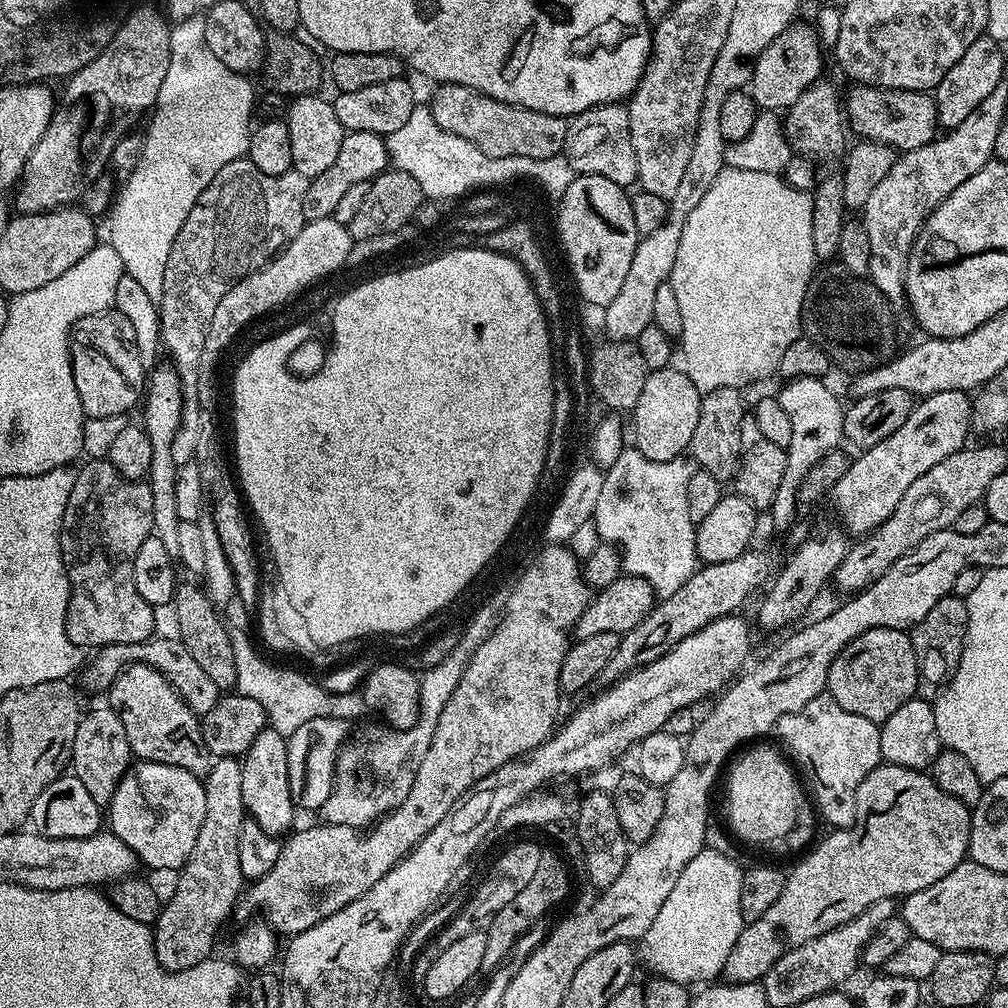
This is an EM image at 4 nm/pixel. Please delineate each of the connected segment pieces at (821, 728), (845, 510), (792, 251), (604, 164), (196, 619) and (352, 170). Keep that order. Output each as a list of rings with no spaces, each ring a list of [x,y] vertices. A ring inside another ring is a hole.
[[[821,694],[806,702],[802,710],[778,718],[774,732],[796,755],[795,763],[798,768],[800,763],[799,771],[810,789],[819,819],[832,824],[828,826],[836,830],[851,828],[856,823],[858,786],[862,786],[862,778],[882,762],[877,724],[870,722],[870,718],[862,718],[862,714],[842,710],[832,696]]]
[[[942,390],[933,396],[923,397],[913,407],[910,418],[906,418],[906,422],[902,422],[902,426],[898,426],[886,442],[863,449],[860,457],[849,463],[846,474],[838,478],[832,487],[830,500],[840,507],[839,523],[849,533],[867,534],[889,520],[894,514],[894,506],[902,502],[902,494],[906,494],[914,478],[926,474],[926,470],[938,466],[942,458],[950,458],[950,454],[965,447],[969,443],[971,428],[972,400],[969,393]]]
[[[725,166],[718,178],[714,178],[714,186],[706,190],[702,202],[690,210],[690,218],[686,218],[686,226],[682,226],[682,238],[678,246],[678,258],[672,267],[670,283],[674,294],[678,297],[678,306],[682,309],[682,334],[678,338],[678,352],[684,355],[682,370],[690,382],[703,394],[719,388],[740,388],[751,380],[760,380],[763,376],[775,373],[782,362],[782,354],[786,354],[786,346],[790,342],[801,339],[802,329],[800,315],[802,302],[806,298],[808,284],[814,275],[814,265],[817,263],[814,254],[814,222],[812,221],[813,193],[803,192],[788,184],[780,174],[762,173],[761,170],[744,170]],[[732,276],[740,280],[740,284],[732,284]]]
[[[623,103],[599,104],[571,117],[564,152],[573,173],[610,178],[610,182],[622,189],[637,183],[634,142],[630,142],[630,118]]]
[[[177,583],[176,592],[172,596],[170,605],[171,611],[176,611],[176,628],[178,638],[190,650],[202,666],[202,670],[214,681],[214,686],[221,690],[232,690],[236,686],[236,671],[234,670],[234,650],[232,649],[232,637],[229,629],[224,629],[224,624],[220,621],[217,605],[213,604],[199,583],[184,584]]]
[[[366,130],[345,131],[342,138],[342,150],[338,150],[334,163],[326,170],[322,170],[322,174],[313,176],[308,181],[306,198],[302,198],[305,221],[327,220],[335,217],[338,201],[346,194],[346,190],[359,184],[368,184],[374,177],[382,175],[389,164],[385,137],[370,134]]]

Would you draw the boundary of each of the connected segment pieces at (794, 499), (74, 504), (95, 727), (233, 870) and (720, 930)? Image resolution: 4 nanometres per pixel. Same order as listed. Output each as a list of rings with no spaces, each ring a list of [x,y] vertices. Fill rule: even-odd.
[[[811,376],[787,381],[784,389],[778,392],[778,398],[786,409],[786,414],[794,422],[794,438],[790,438],[787,448],[786,474],[782,478],[782,486],[778,486],[778,494],[774,494],[774,502],[770,509],[772,520],[780,528],[788,528],[796,520],[800,483],[805,474],[821,460],[827,452],[839,449],[844,440],[845,405],[824,385],[823,379]]]
[[[88,458],[83,461],[84,465],[76,468],[76,477],[74,478],[74,486],[70,489],[70,498],[66,498],[66,510],[62,518],[62,526],[60,527],[60,553],[62,554],[62,562],[66,566],[66,574],[68,575],[68,609],[66,610],[66,634],[70,638],[70,642],[74,642],[82,650],[95,650],[97,648],[105,648],[111,644],[141,644],[144,640],[153,639],[156,628],[156,616],[153,605],[146,602],[146,598],[142,598],[138,594],[138,590],[134,590],[134,554],[138,552],[138,546],[142,546],[142,542],[146,542],[146,538],[153,535],[152,515],[154,514],[154,498],[150,486],[143,480],[128,480],[122,474],[118,474],[118,470],[114,470],[114,466],[106,458]]]
[[[107,706],[101,708],[92,708],[83,713],[78,722],[78,731],[74,733],[74,742],[70,749],[70,760],[72,756],[71,775],[78,778],[78,782],[82,782],[82,786],[86,786],[86,791],[90,793],[90,798],[94,798],[94,802],[98,802],[102,806],[107,806],[114,798],[114,790],[118,786],[118,782],[123,778],[125,772],[130,767],[130,761],[133,759],[132,747],[126,738],[126,730],[122,727],[122,718],[119,712]]]
[[[236,758],[213,759],[207,776],[203,777],[206,790],[206,818],[202,818],[202,830],[198,830],[198,842],[194,842],[194,850],[183,868],[175,877],[176,889],[172,897],[160,909],[160,916],[154,925],[152,945],[158,962],[165,972],[185,972],[190,966],[198,966],[198,962],[209,959],[213,955],[212,947],[216,944],[216,935],[220,927],[228,920],[228,915],[236,908],[236,899],[241,899],[246,888],[242,874],[242,866],[238,866],[238,834],[242,830],[246,813],[242,802],[242,770],[241,761]]]
[[[709,848],[695,855],[679,875],[678,882],[674,884],[673,890],[666,898],[665,905],[658,910],[653,925],[641,937],[638,944],[641,963],[643,965],[645,963],[653,975],[661,979],[678,981],[685,986],[692,986],[694,982],[704,984],[717,979],[723,973],[726,958],[737,944],[738,936],[745,925],[741,912],[743,877],[744,870],[739,861],[732,860],[728,855]]]

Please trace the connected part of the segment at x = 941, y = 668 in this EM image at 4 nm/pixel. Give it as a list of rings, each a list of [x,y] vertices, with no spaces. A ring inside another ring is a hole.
[[[946,595],[931,607],[930,612],[910,629],[916,665],[925,697],[932,698],[952,681],[962,658],[964,639],[968,633],[968,602],[965,597]]]

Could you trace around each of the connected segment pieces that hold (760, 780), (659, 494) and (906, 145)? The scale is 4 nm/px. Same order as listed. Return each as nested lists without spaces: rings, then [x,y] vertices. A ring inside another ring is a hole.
[[[760,746],[749,747],[747,749],[749,752],[745,756],[737,755],[736,765],[734,760],[727,769],[729,824],[727,827],[734,833],[737,841],[745,845],[763,844],[772,854],[776,846],[776,854],[780,854],[780,840],[787,840],[795,833],[800,820],[800,802],[807,802],[810,796],[791,763],[788,765],[772,748],[756,747]]]
[[[625,447],[624,452],[604,472],[602,495],[598,497],[598,506],[592,515],[591,521],[596,524],[601,541],[619,549],[623,571],[650,582],[653,593],[660,598],[674,594],[674,590],[682,590],[682,586],[686,586],[698,567],[697,525],[692,523],[690,502],[686,502],[693,471],[691,459],[650,462],[650,458],[646,458],[646,454],[639,452],[636,447]]]
[[[853,83],[852,89],[846,92],[846,120],[857,132],[857,137],[873,140],[895,148],[903,154],[910,150],[918,150],[918,146],[931,144],[938,136],[938,121],[936,119],[936,101],[928,92],[911,92],[910,90],[894,90],[893,88],[876,88],[872,84]]]

